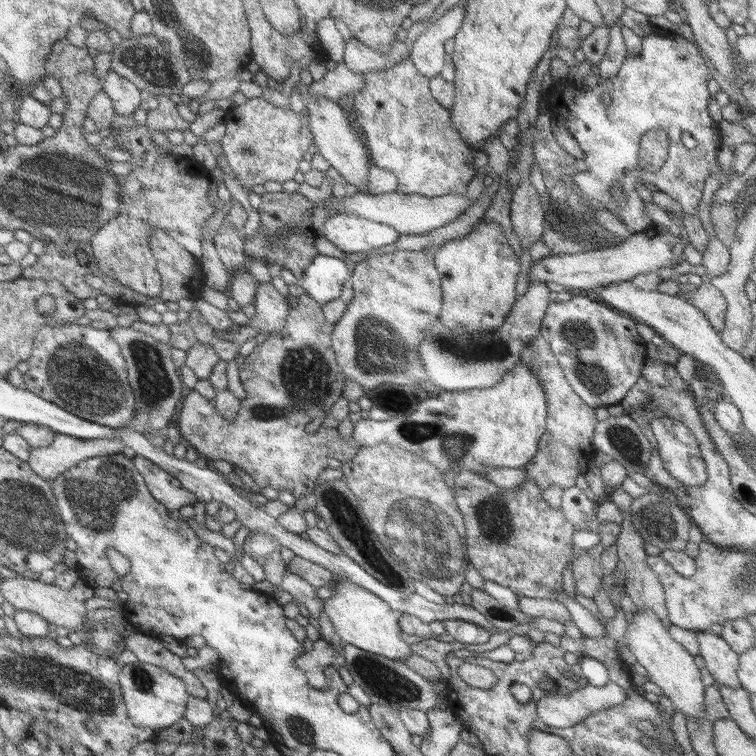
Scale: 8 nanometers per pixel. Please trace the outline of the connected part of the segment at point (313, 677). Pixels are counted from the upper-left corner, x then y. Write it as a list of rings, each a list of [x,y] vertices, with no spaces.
[[[318,640],[314,643],[314,649],[302,656],[297,666],[302,668],[309,676],[309,682],[313,688],[328,689],[330,680],[326,676],[326,668],[328,666],[336,666],[336,660],[339,656],[339,651],[328,640]]]

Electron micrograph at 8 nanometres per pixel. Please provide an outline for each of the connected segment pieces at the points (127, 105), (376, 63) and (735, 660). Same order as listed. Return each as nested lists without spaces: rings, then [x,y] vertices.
[[[114,70],[105,78],[105,91],[114,99],[117,113],[134,116],[134,112],[142,106],[142,89],[120,72]]]
[[[358,38],[347,40],[347,58],[350,70],[358,74],[366,74],[374,70],[386,70],[400,65],[410,56],[409,42],[398,40],[390,52],[376,52]]]
[[[711,632],[697,633],[699,655],[704,659],[705,668],[718,686],[734,689],[741,687],[738,679],[739,655],[728,644]]]

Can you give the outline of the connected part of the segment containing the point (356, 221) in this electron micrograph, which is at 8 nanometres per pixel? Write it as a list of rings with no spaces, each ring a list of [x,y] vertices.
[[[336,214],[325,219],[323,236],[345,253],[370,252],[396,244],[402,234],[392,226],[370,221],[354,214]]]

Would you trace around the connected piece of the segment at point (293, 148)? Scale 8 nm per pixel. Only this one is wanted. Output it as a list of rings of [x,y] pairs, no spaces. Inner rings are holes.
[[[264,97],[251,98],[246,103],[234,105],[226,114],[228,134],[221,146],[230,166],[242,183],[250,187],[264,185],[266,181],[284,183],[296,178],[298,166],[314,145],[314,132],[310,128],[310,112],[307,109],[299,116],[268,102]]]

